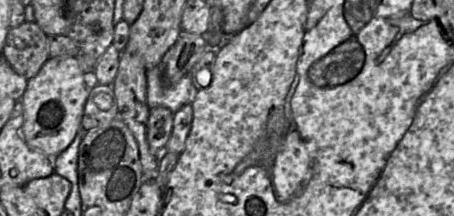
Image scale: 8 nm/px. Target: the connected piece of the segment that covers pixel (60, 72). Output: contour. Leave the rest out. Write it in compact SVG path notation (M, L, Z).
M50 57L37 75L27 81L21 99L24 111L21 133L29 147L52 159L69 147L76 134L82 131L89 82L89 76L83 73L75 57Z

